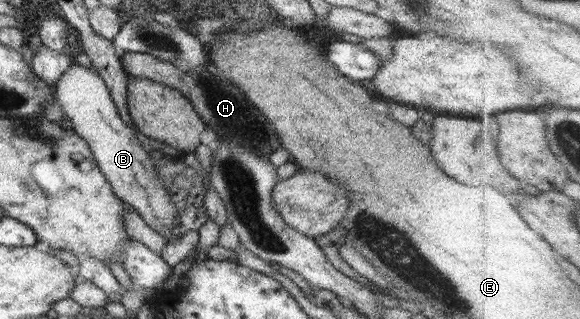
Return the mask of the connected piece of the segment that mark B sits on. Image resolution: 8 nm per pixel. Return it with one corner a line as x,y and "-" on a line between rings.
73,62
59,81
56,81
54,97
62,112
71,119
71,129
84,137
89,144
99,169
111,184
113,193
120,200
129,203
157,233
168,233
168,227
179,226
176,225
178,209
172,202
170,191
158,176
152,157
143,149
134,129
120,116
101,76

